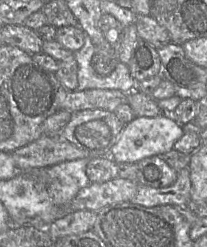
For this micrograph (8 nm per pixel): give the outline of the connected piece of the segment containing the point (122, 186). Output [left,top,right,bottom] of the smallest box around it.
[68,177,137,212]

